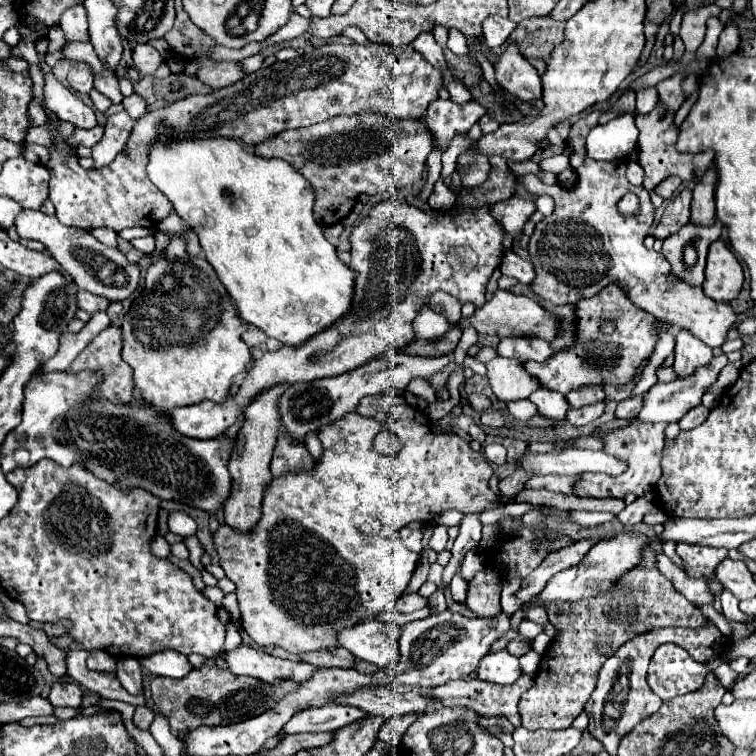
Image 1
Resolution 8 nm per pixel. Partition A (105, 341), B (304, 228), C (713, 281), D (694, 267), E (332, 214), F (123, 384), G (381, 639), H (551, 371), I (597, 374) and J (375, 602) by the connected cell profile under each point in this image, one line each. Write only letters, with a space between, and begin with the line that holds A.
A F
B
C
D
E
G
H I
J

